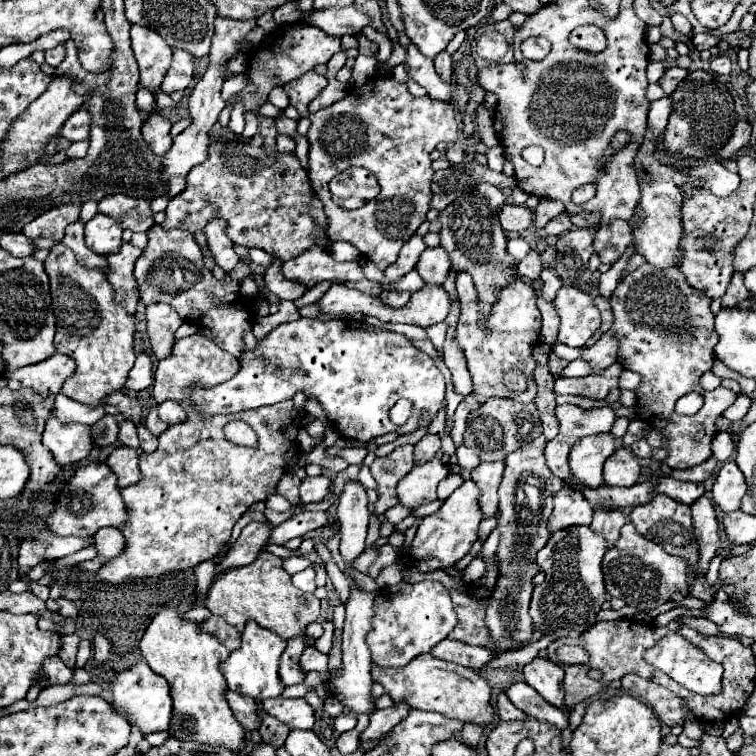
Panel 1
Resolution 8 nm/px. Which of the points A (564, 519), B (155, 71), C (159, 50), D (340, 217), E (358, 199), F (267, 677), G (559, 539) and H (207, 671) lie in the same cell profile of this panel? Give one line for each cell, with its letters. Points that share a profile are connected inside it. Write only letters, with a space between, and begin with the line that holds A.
A
B C
D
E
F
G
H

